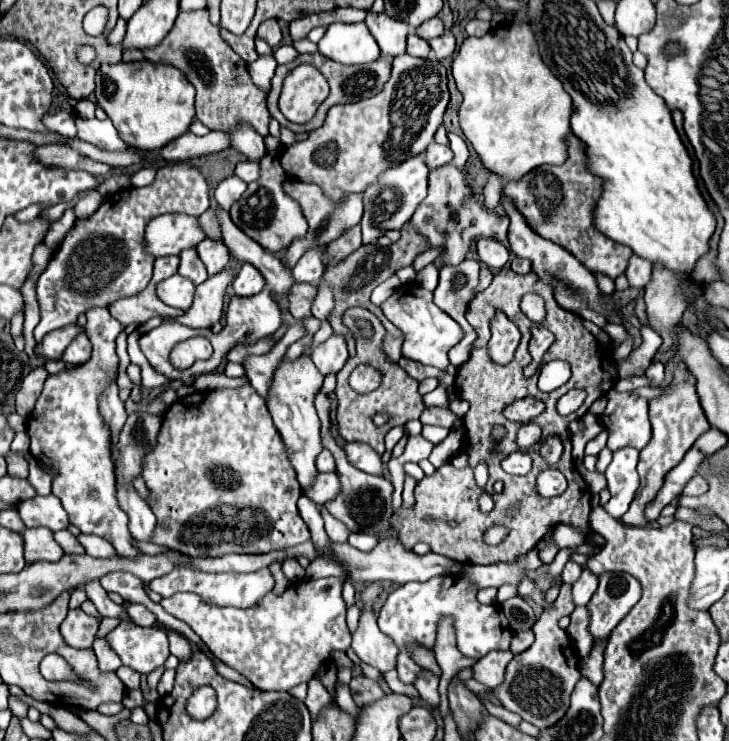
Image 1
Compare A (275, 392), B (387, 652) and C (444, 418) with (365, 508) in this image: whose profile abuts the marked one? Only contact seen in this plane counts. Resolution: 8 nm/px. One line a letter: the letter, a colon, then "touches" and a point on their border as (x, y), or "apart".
A: touches (318, 418)
B: apart
C: apart

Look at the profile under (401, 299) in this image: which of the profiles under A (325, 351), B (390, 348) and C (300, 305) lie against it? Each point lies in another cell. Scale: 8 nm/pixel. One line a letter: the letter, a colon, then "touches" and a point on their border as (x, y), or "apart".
A: apart
B: touches (402, 337)
C: apart

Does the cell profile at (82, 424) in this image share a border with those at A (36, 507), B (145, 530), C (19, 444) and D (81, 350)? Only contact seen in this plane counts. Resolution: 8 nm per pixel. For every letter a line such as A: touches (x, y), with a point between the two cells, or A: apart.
A: touches (62, 506)
B: touches (123, 511)
C: touches (30, 440)
D: touches (89, 345)

